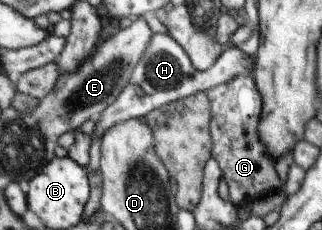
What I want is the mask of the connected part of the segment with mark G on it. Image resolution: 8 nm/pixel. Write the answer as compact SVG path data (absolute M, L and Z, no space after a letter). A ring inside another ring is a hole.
M236 76L226 84L210 88L206 96L211 108L211 157L218 162L228 184L231 207L248 208L253 200L266 198L268 194L283 188L283 177L276 172L275 162L258 136L263 100L255 81L251 77Z

